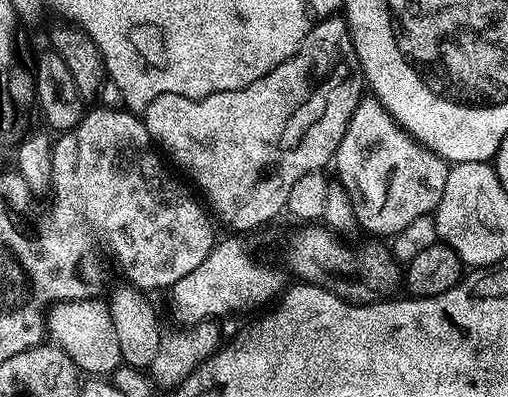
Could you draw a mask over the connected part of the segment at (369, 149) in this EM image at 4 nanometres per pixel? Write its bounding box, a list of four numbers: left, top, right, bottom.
[334,96,450,236]

